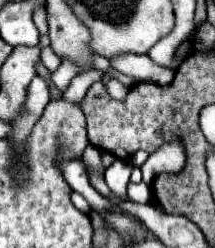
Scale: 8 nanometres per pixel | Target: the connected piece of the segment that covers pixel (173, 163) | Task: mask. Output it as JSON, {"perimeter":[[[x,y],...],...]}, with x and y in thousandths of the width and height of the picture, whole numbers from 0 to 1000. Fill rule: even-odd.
{"perimeter":[[[833,573],[758,581],[740,597],[740,613],[693,629],[684,653],[656,669],[665,726],[684,742],[702,742],[730,702],[749,702],[749,694],[833,694],[833,685],[851,685],[851,661],[860,661],[860,605],[851,605],[851,589]]]}

